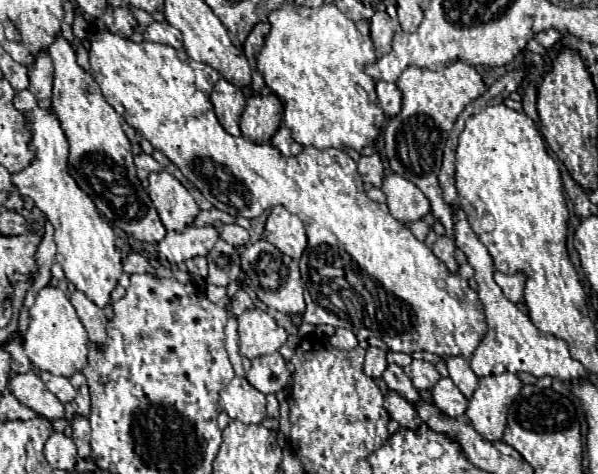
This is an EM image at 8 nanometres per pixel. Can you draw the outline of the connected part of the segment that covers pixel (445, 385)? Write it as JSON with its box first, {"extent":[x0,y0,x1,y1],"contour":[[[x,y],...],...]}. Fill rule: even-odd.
{"extent":[431,377,467,419],"contour":[[[449,377],[439,379],[437,385],[431,389],[431,395],[433,395],[433,403],[435,403],[443,413],[447,413],[449,417],[461,419],[461,417],[465,415],[467,399],[465,399],[465,395],[453,385],[453,381],[451,381]]]}

